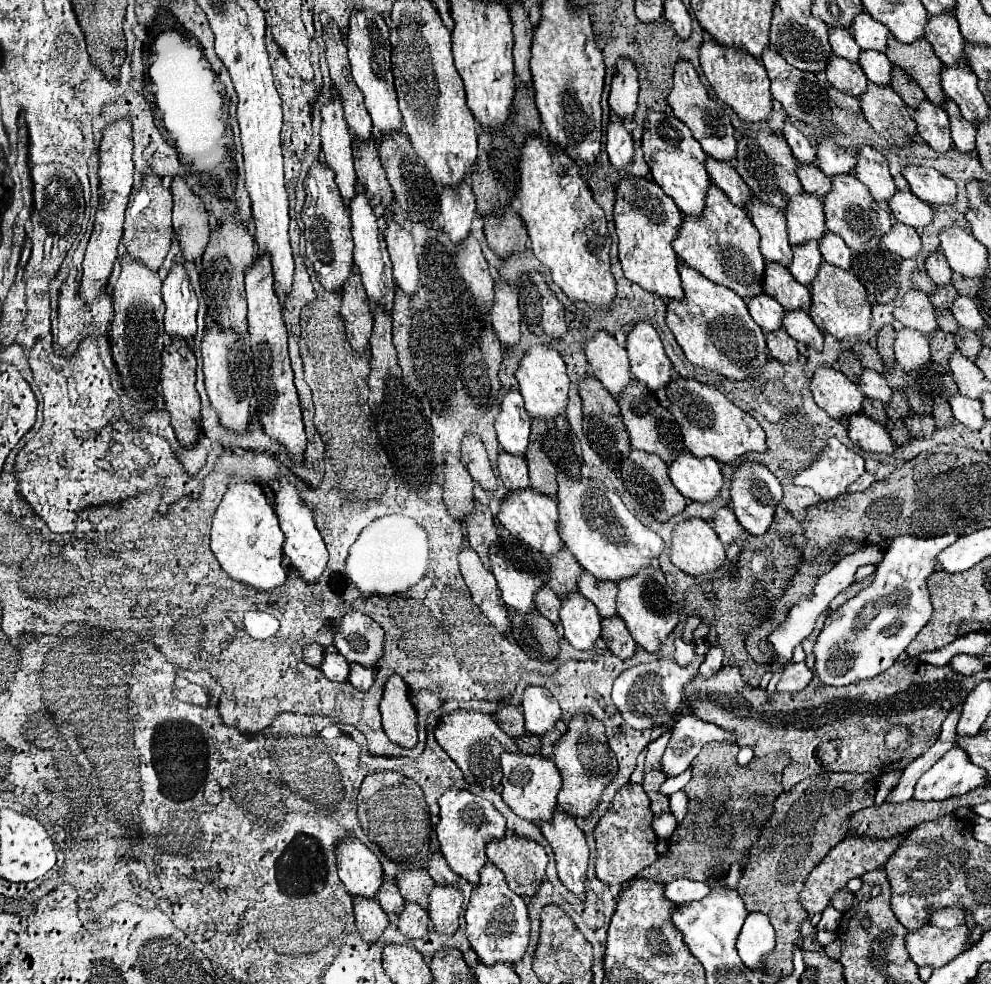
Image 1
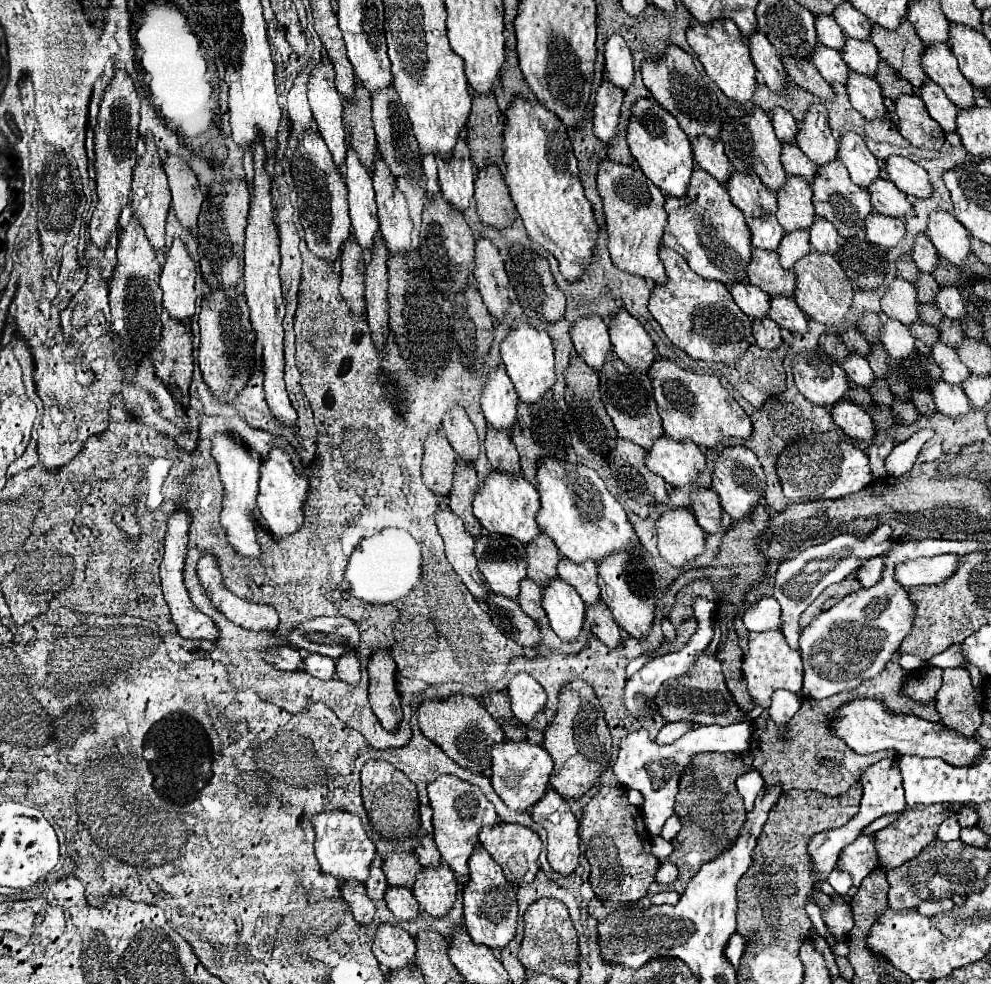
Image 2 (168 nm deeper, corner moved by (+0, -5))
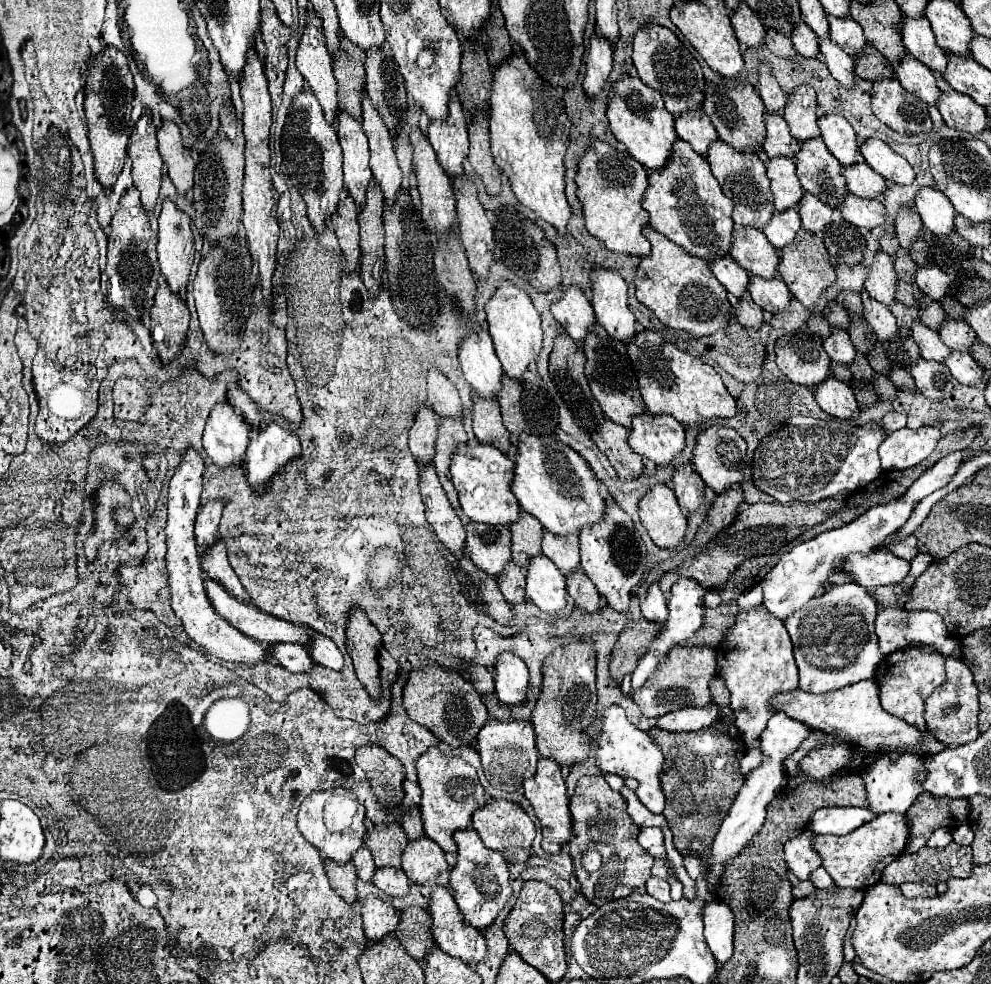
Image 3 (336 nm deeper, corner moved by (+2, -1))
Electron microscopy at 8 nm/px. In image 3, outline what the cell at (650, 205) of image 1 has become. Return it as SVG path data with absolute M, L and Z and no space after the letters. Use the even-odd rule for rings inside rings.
M595 140L579 160L577 186L583 202L585 226L591 236L599 238L607 250L617 254L631 254L639 258L651 254L649 240L643 236L643 226L649 224L649 214L641 206L641 198L649 182L647 170L637 160L633 160L627 152L619 152L609 144Z

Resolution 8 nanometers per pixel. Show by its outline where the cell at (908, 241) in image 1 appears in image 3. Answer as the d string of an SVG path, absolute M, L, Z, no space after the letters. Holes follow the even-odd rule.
M849 194L847 200L841 204L841 214L853 226L867 230L883 226L887 220L887 210L879 200L865 200L853 194Z

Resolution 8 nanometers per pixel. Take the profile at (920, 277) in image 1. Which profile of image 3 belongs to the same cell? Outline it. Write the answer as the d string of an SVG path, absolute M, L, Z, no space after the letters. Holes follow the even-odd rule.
M887 228L887 230L883 232L883 236L881 236L881 240L879 240L879 242L881 242L881 250L883 250L883 252L887 252L887 254L889 254L889 256L893 256L893 258L897 256L899 240L897 240L897 234L895 234L895 230L893 230L893 228L891 228L891 230Z

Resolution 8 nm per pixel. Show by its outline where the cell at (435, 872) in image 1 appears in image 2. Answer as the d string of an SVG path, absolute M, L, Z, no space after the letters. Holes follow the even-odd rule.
M431 834L421 838L419 846L415 848L415 854L419 856L421 866L437 866L439 864L439 850L437 850Z

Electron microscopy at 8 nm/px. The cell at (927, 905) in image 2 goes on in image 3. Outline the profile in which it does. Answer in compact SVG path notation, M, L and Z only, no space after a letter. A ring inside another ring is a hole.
M903 884L901 886L901 892L907 896L907 898L919 898L919 896L927 896L927 898L933 898L937 896L937 888L935 886L929 886L929 884Z

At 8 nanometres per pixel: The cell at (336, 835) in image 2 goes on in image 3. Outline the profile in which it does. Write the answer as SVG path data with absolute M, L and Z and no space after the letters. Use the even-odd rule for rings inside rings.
M345 788L313 792L299 808L299 830L305 840L319 850L321 858L329 858L337 864L347 864L353 858L355 850L363 846L363 838L367 832L365 808L357 800L357 796Z

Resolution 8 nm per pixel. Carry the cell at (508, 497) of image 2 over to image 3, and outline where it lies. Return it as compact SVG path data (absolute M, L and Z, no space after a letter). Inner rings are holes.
M467 444L459 446L457 452L451 458L451 476L455 490L459 494L461 510L473 520L483 524L501 524L511 526L521 518L521 506L511 490L511 482L515 478L515 462L499 452L495 446L477 444L475 448L469 448Z

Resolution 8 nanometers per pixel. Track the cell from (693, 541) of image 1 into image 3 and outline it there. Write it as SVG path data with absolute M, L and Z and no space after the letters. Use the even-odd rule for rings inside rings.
M655 484L639 502L641 524L659 548L677 548L685 540L687 516L683 514L675 492L665 484Z

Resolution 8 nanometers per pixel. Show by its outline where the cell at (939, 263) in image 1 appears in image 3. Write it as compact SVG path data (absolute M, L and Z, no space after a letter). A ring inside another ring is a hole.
M901 208L899 214L897 214L895 226L897 226L897 238L901 242L901 248L909 250L911 244L917 240L919 230L923 228L923 222L921 222L917 210L913 210L913 208Z

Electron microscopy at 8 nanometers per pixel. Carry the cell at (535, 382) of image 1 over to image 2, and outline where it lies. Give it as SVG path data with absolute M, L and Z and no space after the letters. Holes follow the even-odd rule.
M513 322L509 334L501 342L501 358L507 366L507 374L519 394L519 400L533 404L537 402L547 390L553 388L555 384L555 368L553 368L553 346L551 338L543 330L535 330L531 324L525 322Z

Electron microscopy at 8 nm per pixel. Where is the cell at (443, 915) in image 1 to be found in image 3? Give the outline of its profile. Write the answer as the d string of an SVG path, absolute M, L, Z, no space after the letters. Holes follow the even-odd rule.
M425 836L409 842L407 850L403 850L403 872L413 884L433 882L433 878L447 870L443 850Z

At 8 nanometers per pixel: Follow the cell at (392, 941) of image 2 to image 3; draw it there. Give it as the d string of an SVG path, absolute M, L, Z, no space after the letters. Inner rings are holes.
M369 896L361 908L361 916L363 916L363 930L367 940L373 942L381 942L383 936L393 934L395 926L399 924L399 914L385 904L385 900L377 898L377 896Z

